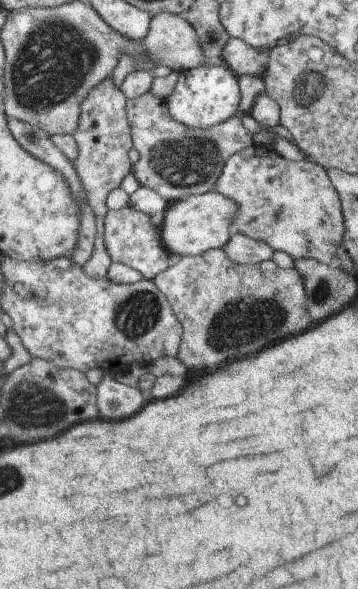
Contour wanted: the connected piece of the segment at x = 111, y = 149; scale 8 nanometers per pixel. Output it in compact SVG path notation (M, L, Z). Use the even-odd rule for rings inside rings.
M111 77L106 78L99 86L96 86L87 96L81 107L81 122L76 130L75 138L79 147L78 157L72 161L76 165L78 175L85 188L85 195L89 197L89 204L97 216L96 243L94 243L94 255L90 261L80 266L82 271L92 279L106 277L107 269L112 259L106 249L104 241L105 217L109 213L106 207L106 197L112 189L120 187L122 179L132 173L133 165L130 161L130 151L135 147L133 142L133 127L131 126L127 111L128 99L124 92L114 85Z

